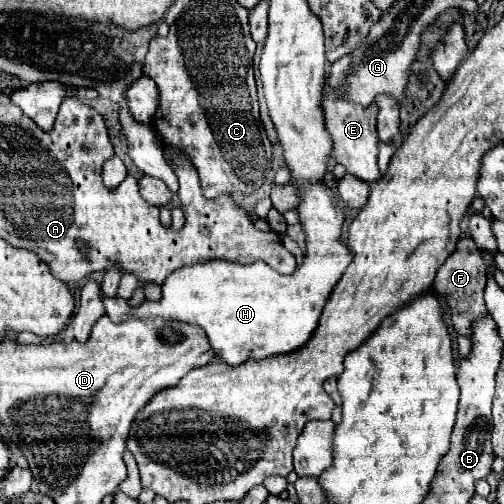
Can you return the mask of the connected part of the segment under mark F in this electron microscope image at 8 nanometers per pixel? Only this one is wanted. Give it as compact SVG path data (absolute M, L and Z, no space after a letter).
M465 238L457 244L455 252L439 268L437 278L433 282L435 290L441 296L445 296L447 302L449 302L453 328L463 336L471 336L471 322L487 314L487 306L485 306L485 300L483 300L485 284L487 284L487 268L485 268L485 262L481 258L481 252L471 238Z

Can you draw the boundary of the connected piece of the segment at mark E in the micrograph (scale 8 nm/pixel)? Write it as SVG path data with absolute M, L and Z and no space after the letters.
M343 56L339 58L335 64L331 64L331 74L327 76L327 84L325 84L325 120L327 120L327 130L331 132L333 138L333 158L343 164L347 168L349 174L353 174L355 178L373 184L381 178L381 172L377 168L377 144L379 138L375 136L375 104L371 104L369 108L361 108L359 104L351 104L345 100L335 100L331 96L333 88L343 86L347 80L351 68L351 56Z

